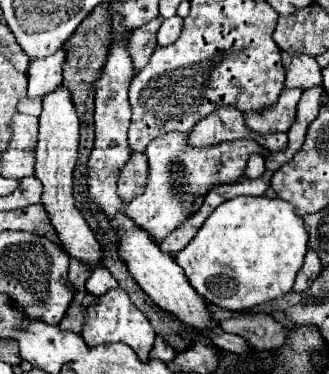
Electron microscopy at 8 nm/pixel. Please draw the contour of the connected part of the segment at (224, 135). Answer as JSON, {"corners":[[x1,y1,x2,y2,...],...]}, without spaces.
{"corners":[[227,105,227,107,215,109,213,113,197,121,191,131,189,143,191,145,215,145,221,141,235,141,243,137,251,137,245,127,243,113]]}

